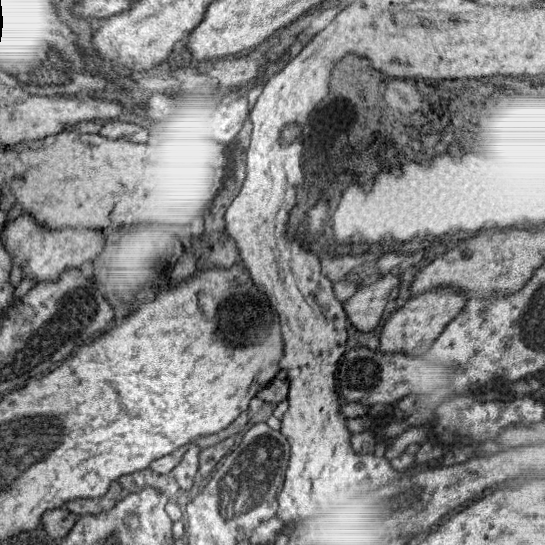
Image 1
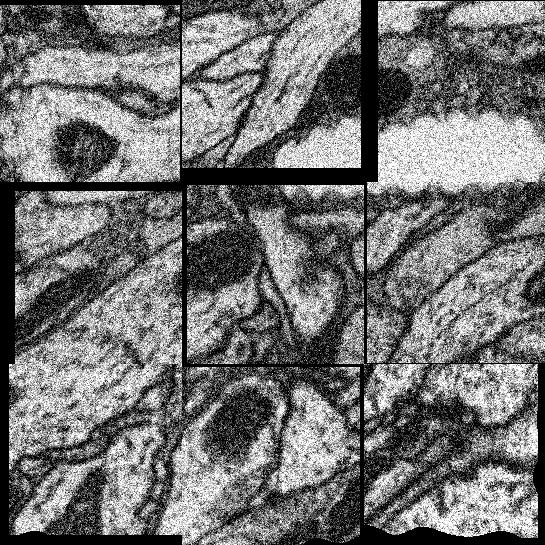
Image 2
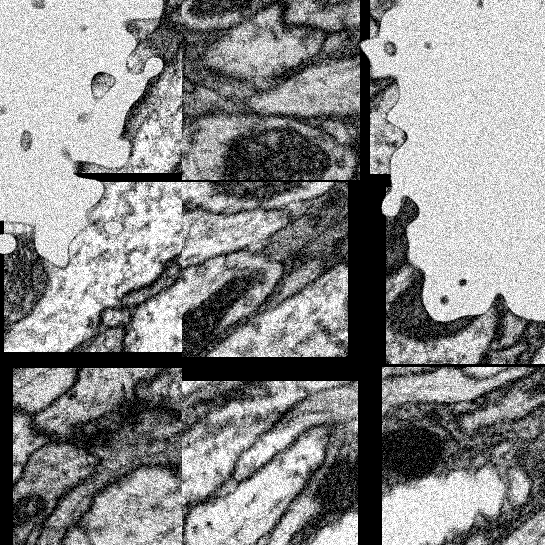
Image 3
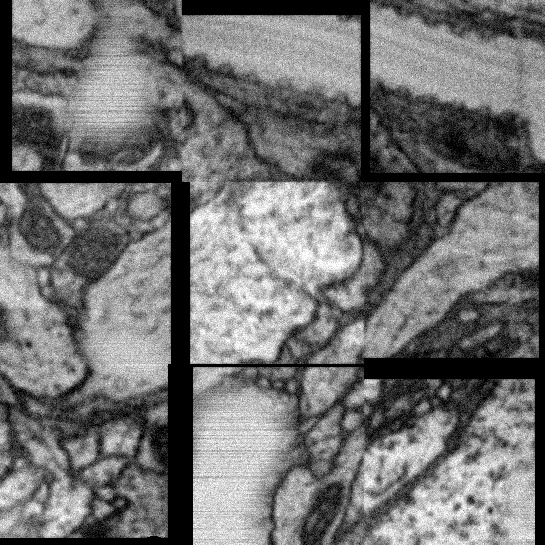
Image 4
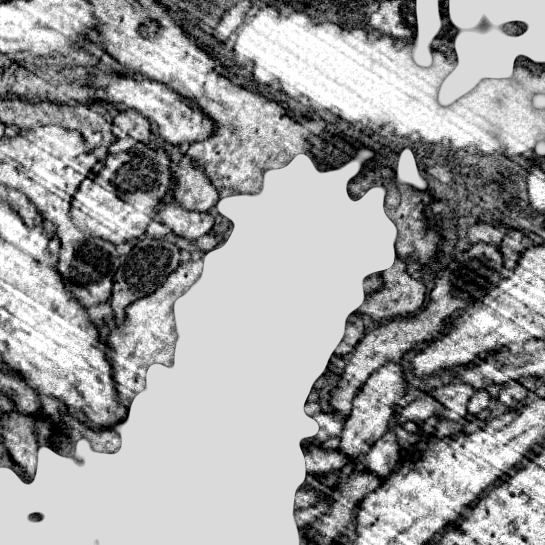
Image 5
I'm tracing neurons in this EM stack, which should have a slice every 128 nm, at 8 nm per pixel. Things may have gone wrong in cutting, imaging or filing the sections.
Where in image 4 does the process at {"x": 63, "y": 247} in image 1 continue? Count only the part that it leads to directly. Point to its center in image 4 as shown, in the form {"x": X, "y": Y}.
{"x": 109, "y": 154}

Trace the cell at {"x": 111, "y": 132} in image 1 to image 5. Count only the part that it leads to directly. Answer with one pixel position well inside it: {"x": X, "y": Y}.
{"x": 131, "y": 124}

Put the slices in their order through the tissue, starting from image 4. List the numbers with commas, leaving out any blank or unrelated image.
4, 5, 1, 2, 3

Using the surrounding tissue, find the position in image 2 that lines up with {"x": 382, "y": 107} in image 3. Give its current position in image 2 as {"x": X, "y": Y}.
{"x": 127, "y": 439}

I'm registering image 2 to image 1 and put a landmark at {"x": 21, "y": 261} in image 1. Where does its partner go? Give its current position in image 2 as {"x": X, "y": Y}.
{"x": 46, "y": 228}

